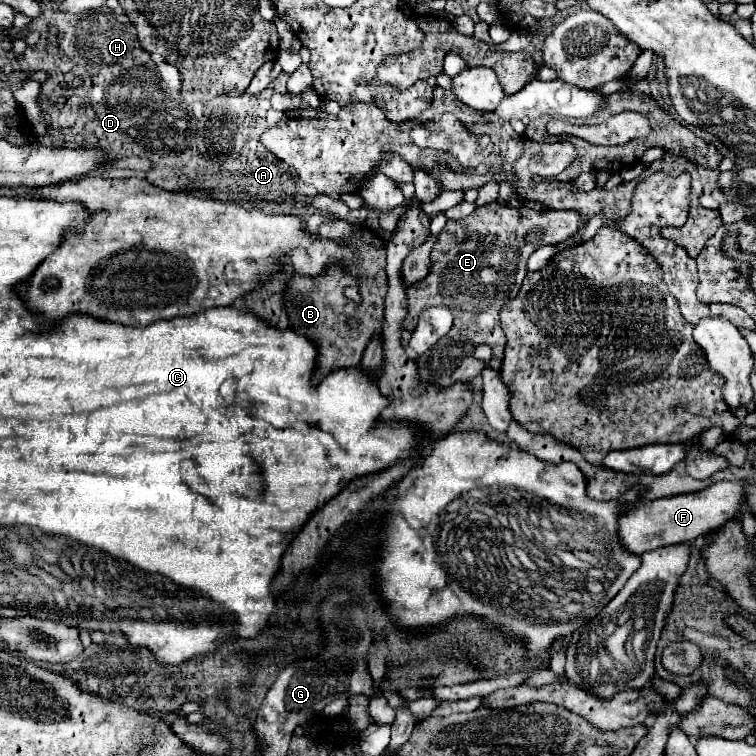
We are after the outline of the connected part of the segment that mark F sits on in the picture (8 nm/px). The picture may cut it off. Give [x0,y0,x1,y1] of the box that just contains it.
[618,482,746,556]

